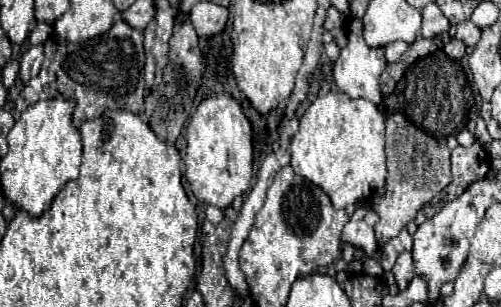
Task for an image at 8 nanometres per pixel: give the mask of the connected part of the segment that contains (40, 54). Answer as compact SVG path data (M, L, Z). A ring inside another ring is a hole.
M33 45L29 47L23 57L21 57L21 69L19 69L19 77L23 79L23 83L27 83L31 77L35 77L41 69L45 61L45 49L43 45Z

